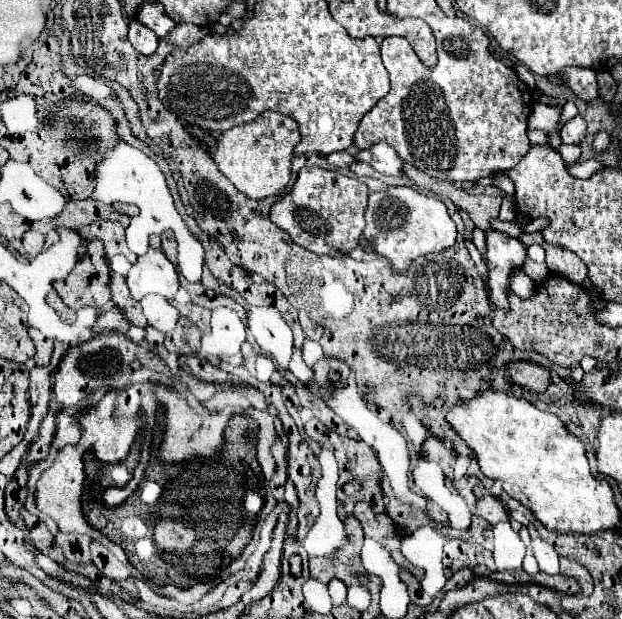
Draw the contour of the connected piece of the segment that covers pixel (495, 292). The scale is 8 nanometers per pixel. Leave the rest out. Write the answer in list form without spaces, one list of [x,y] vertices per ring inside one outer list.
[[[497,230],[487,232],[487,262],[489,262],[487,286],[493,304],[505,306],[507,296],[505,290],[509,288],[507,282],[509,268],[521,268],[523,260],[525,260],[525,246],[521,240],[511,238]]]

